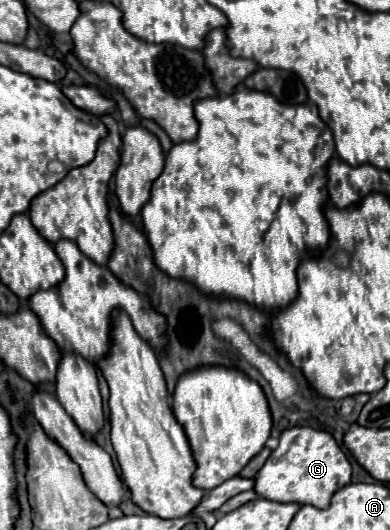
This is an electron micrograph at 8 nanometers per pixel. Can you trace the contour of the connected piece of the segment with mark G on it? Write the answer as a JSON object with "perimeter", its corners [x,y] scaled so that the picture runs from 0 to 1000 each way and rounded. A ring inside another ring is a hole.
{"perimeter":[[[751,804],[721,815],[715,842],[695,853],[674,883],[654,894],[649,909],[649,925],[669,940],[726,951],[756,947],[838,958],[849,936],[900,909],[900,875],[844,815],[797,804]]]}

